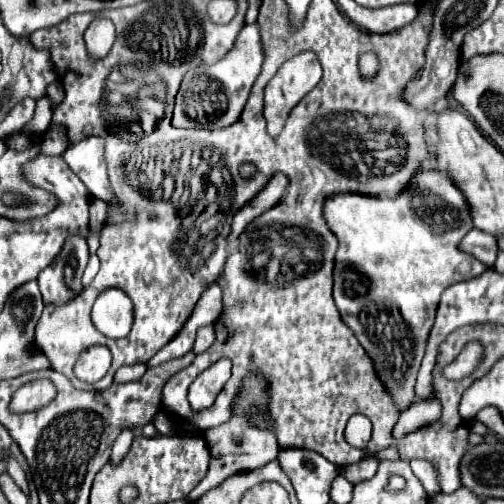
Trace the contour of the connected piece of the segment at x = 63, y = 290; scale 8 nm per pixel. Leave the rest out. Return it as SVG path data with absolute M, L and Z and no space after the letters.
M81 237L65 241L57 259L37 277L47 305L65 305L83 291L81 275L89 261L87 241Z

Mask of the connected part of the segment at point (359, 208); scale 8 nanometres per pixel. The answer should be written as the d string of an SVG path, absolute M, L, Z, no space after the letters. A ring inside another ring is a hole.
M419 169L409 185L395 197L371 197L361 193L333 193L323 203L323 217L327 227L339 241L335 253L333 295L339 313L353 329L359 343L375 359L377 373L387 391L397 399L401 411L405 411L415 397L415 377L425 355L429 331L435 321L435 311L445 287L457 281L477 277L485 271L485 265L471 255L457 249L463 235L473 229L469 219L469 207L461 199L461 191L435 169ZM361 315L371 315L371 321L359 321Z

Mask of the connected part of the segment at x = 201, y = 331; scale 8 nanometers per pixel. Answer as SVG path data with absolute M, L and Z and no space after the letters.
M215 325L202 326L197 330L196 341L194 343L192 352L195 355L201 354L206 351L215 340Z

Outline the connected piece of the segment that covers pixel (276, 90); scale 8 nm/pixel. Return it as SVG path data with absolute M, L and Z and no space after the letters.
M303 51L295 57L291 57L289 61L285 61L281 65L281 69L275 73L275 77L269 81L269 87L264 90L264 117L267 117L267 129L269 133L275 137L279 135L287 113L319 83L321 79L321 63L317 59L317 55L313 51Z

